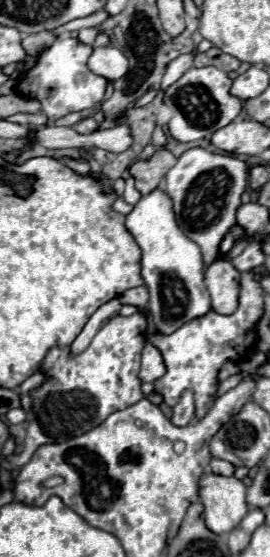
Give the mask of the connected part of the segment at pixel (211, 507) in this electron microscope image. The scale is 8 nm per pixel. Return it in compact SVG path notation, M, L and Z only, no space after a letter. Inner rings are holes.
M205 473L199 495L205 505L205 525L217 535L231 533L249 511L245 485L235 477Z

